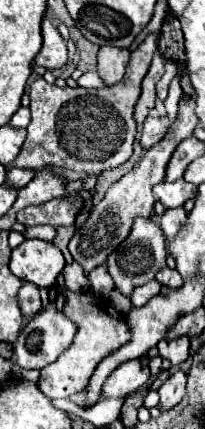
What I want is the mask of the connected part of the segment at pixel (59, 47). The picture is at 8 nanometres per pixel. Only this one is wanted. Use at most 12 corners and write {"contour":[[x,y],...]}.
{"contour":[[42,22],[42,50],[34,62],[48,70],[66,64],[66,40]]}

